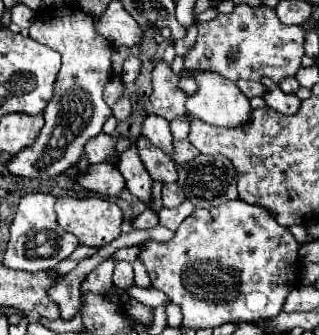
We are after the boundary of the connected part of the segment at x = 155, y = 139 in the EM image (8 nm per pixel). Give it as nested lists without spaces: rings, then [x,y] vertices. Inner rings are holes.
[[[148,114],[144,124],[142,124],[142,134],[154,144],[158,146],[162,152],[166,152],[168,156],[172,156],[174,150],[174,138],[168,126],[168,120],[156,116],[156,114]]]

